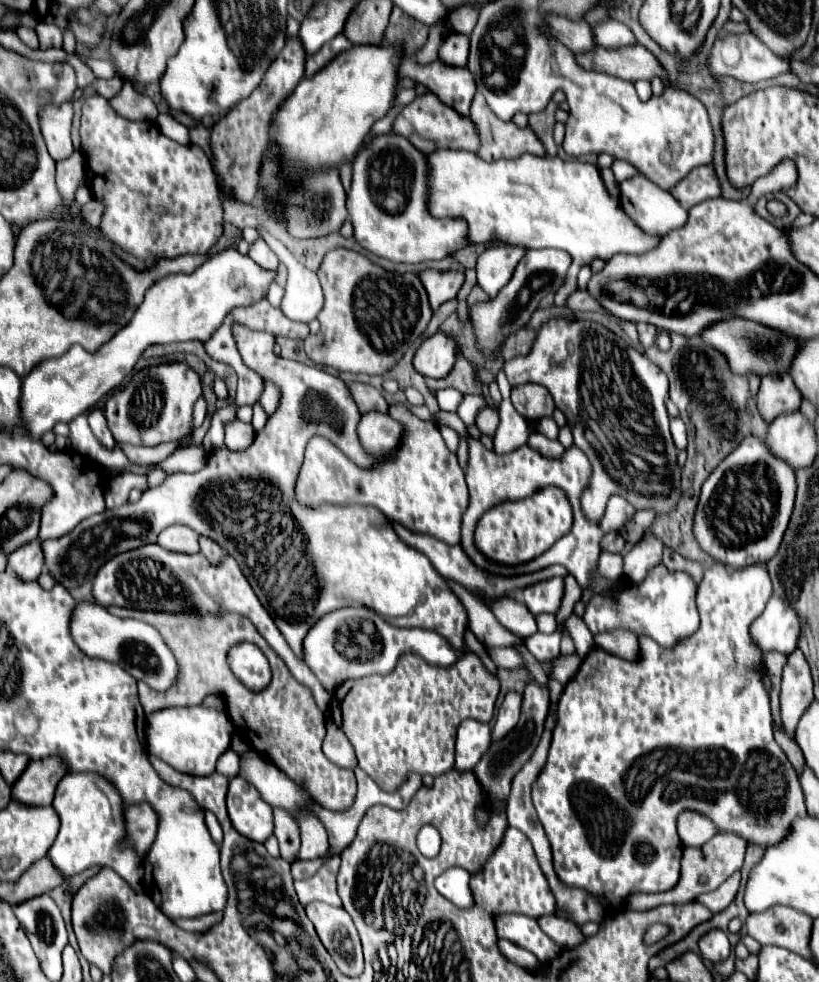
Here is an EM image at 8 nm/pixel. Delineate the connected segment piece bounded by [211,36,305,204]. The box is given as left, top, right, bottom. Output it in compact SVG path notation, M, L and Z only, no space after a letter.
M297 36L287 38L287 46L281 50L279 58L271 64L271 70L263 76L263 82L251 92L249 98L235 104L213 128L211 128L211 166L217 176L219 190L225 190L235 200L243 204L251 204L257 194L259 184L259 170L263 152L267 148L267 134L271 126L271 114L275 106L283 102L287 94L297 86L299 78L303 76L303 62L305 54Z

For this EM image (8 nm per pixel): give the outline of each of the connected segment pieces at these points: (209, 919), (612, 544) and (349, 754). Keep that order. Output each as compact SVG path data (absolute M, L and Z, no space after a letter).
M211 912L211 914L199 916L199 918L191 918L191 920L183 920L183 918L181 918L181 920L175 922L175 924L181 926L181 928L185 928L187 931L205 932L207 928L211 928L215 922L219 922L221 916L223 916L223 912Z
M611 532L611 534L607 534L607 538L603 538L603 550L607 550L607 552L621 552L623 546L625 546L625 540L621 534Z
M333 720L327 722L327 736L323 742L323 752L337 766L343 766L343 768L355 768L357 766L357 758L355 758L355 750L351 746L351 742L335 726Z

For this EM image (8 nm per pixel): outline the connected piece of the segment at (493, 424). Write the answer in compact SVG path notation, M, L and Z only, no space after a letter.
M483 408L481 414L477 416L477 428L485 436L493 436L499 426L499 412L495 408Z

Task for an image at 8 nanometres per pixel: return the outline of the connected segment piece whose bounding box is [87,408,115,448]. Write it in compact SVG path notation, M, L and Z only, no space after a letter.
M93 408L87 418L89 418L89 426L91 426L93 434L95 434L105 446L113 448L113 446L115 446L115 438L113 438L113 434L111 434L109 426L107 426L107 420L105 420L103 412L101 412L99 408Z

